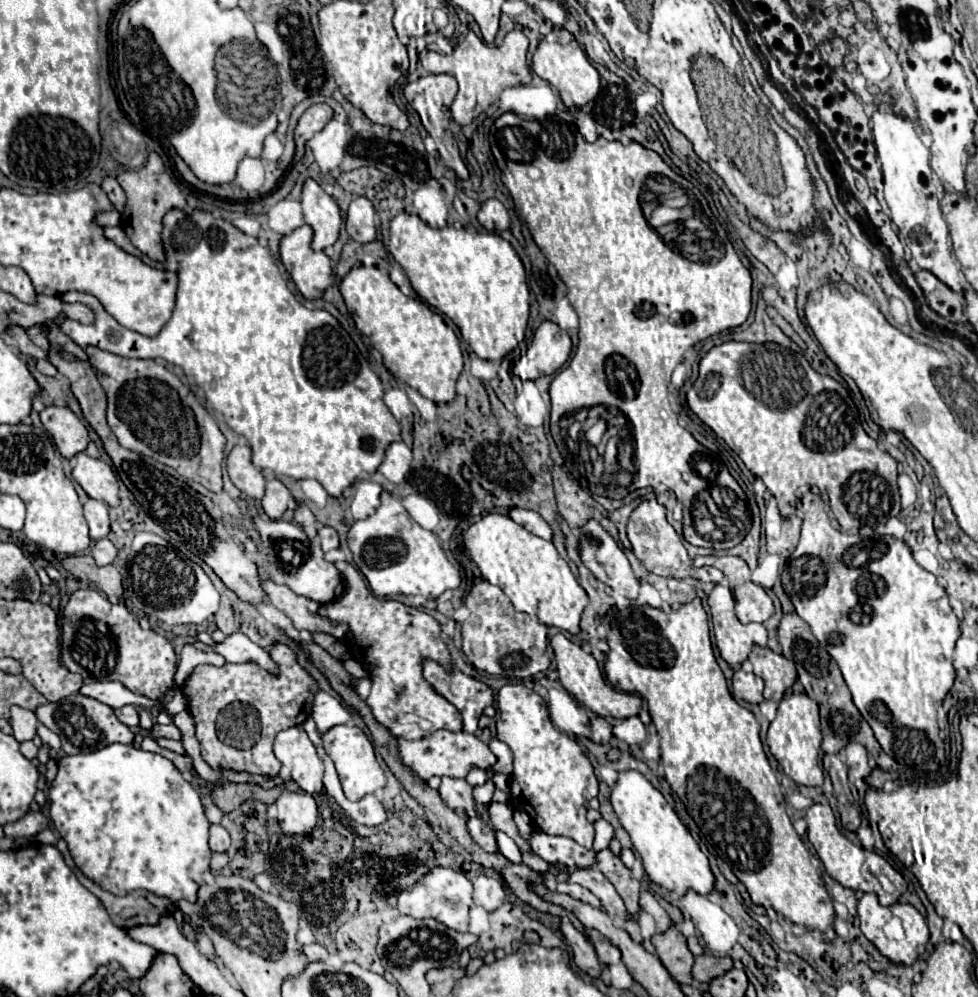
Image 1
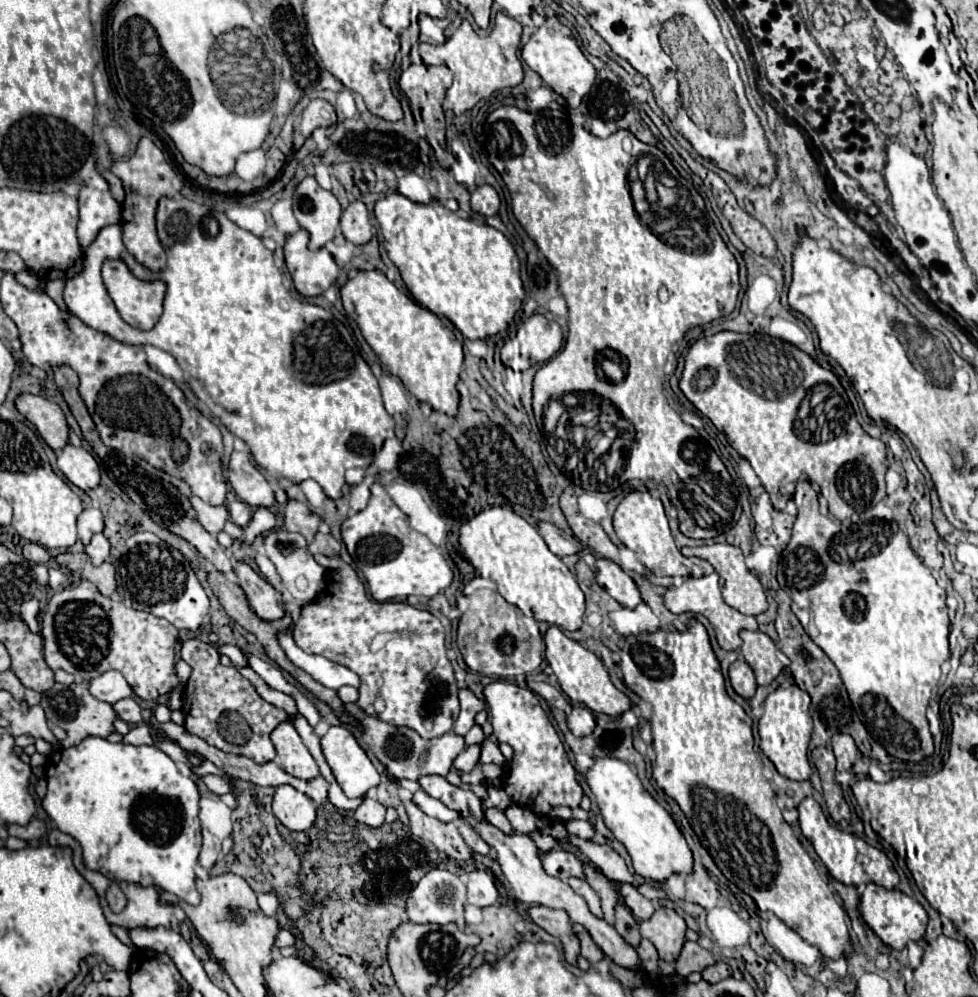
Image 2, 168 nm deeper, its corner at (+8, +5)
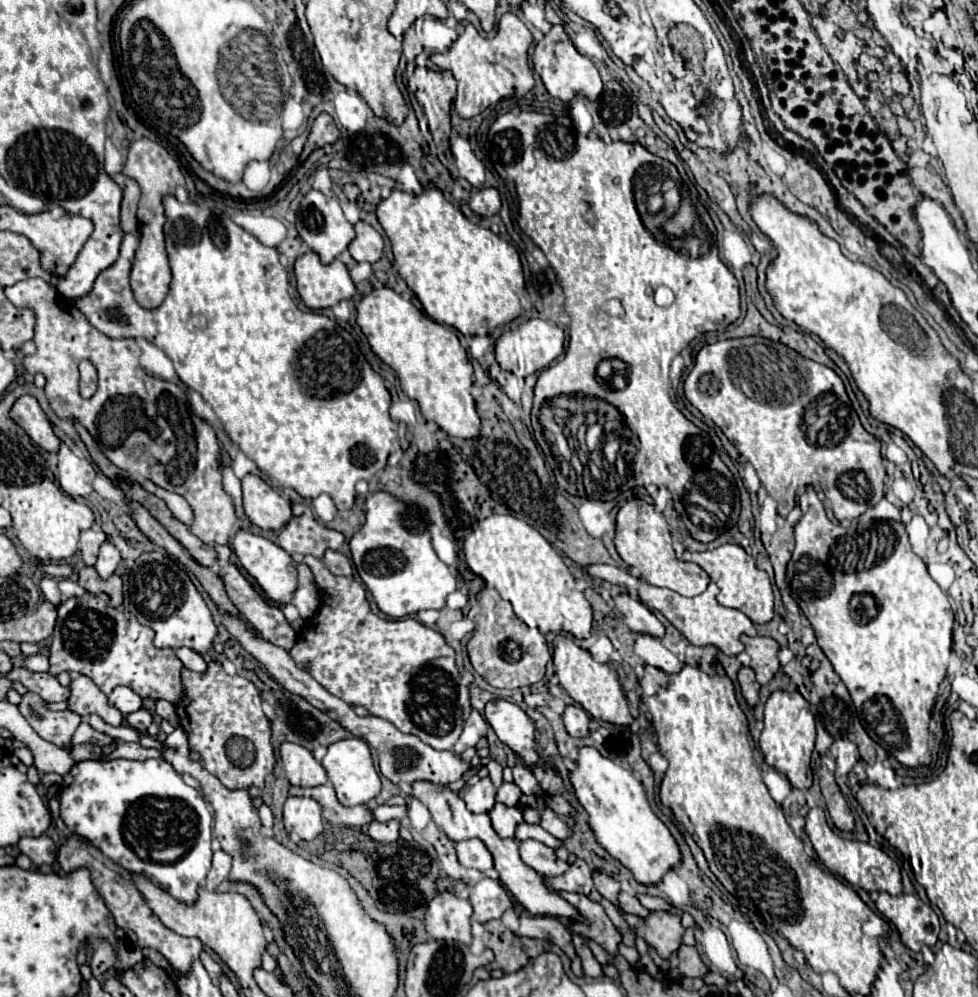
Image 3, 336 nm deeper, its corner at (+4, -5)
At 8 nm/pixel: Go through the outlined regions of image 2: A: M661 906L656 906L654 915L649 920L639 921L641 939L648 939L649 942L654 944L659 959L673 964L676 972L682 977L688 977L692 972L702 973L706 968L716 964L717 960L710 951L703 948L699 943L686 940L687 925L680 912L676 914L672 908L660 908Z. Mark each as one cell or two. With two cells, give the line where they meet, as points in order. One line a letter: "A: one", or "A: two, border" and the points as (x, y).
A: two, border (686, 940), (679, 952), (673, 963)

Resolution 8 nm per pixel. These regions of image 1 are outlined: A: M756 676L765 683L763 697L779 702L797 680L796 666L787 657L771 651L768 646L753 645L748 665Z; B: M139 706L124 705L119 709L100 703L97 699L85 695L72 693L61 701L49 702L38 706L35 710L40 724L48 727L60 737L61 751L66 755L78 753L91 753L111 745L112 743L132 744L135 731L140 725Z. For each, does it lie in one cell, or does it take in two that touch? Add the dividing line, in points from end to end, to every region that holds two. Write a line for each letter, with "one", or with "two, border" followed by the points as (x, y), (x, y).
A: one
B: two, border (115, 710), (113, 712), (115, 716), (134, 731)

